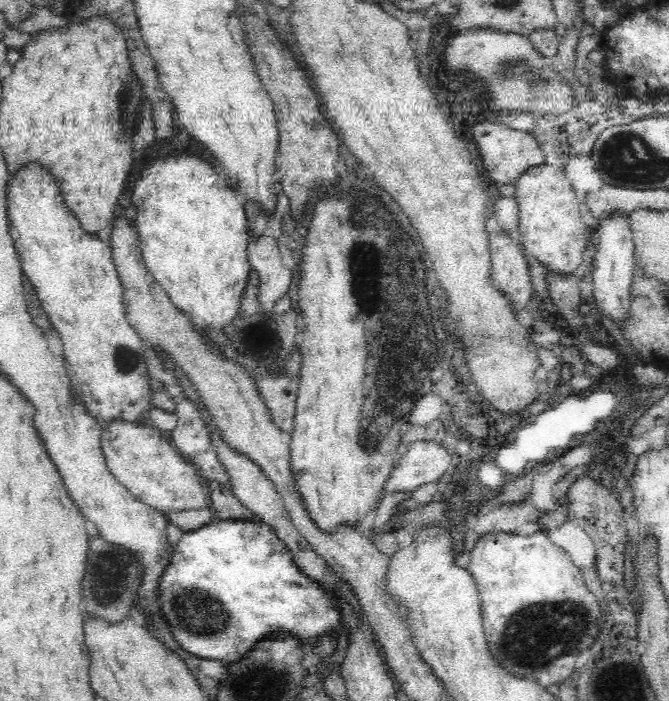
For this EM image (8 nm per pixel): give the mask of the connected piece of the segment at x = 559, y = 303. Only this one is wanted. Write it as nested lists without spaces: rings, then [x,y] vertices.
[[[588,241],[588,248],[584,252],[584,262],[570,276],[560,276],[559,274],[552,273],[550,270],[546,270],[548,296],[556,306],[560,316],[566,320],[575,335],[582,330],[585,319],[585,316],[578,311],[585,300],[585,297],[582,296],[582,290],[580,290],[580,279],[586,273],[587,267],[595,260],[595,246],[594,241]]]

